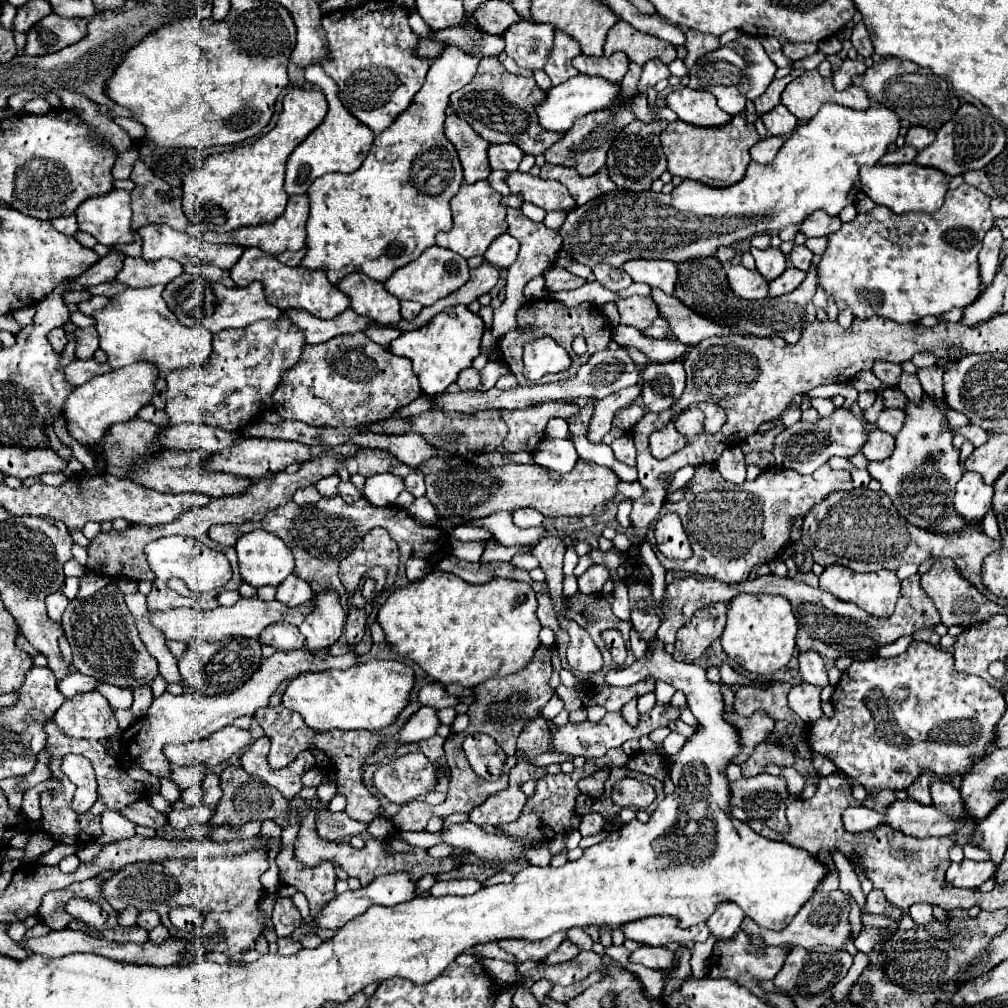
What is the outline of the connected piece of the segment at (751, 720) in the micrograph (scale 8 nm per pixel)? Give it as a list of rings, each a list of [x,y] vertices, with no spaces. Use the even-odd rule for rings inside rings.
[[[725,712],[725,718],[727,718],[727,722],[731,722],[733,726],[737,726],[739,736],[741,736],[741,742],[743,742],[743,750],[731,760],[731,762],[735,762],[735,764],[745,762],[745,760],[751,756],[753,748],[755,748],[761,740],[765,740],[765,738],[773,732],[773,726],[775,726],[773,720],[769,720],[765,712],[755,712],[753,716],[747,716],[747,718],[737,716],[735,712]]]

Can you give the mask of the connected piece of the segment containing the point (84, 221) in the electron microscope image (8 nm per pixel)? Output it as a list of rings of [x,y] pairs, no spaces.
[[[111,190],[105,196],[89,198],[75,212],[79,230],[95,236],[109,248],[129,244],[131,236],[131,196],[125,190]]]

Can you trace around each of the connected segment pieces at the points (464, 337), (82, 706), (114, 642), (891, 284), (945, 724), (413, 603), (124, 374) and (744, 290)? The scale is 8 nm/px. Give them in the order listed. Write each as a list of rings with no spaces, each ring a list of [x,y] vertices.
[[[467,306],[447,307],[444,312],[437,314],[431,322],[427,322],[419,330],[403,332],[395,342],[391,342],[389,352],[395,356],[409,358],[413,362],[413,372],[419,378],[421,390],[427,396],[435,396],[445,392],[445,388],[457,380],[457,374],[469,368],[473,358],[479,356],[483,328],[485,328],[483,320],[477,314],[469,312]]]
[[[99,692],[75,694],[75,698],[67,698],[55,714],[55,724],[69,738],[87,740],[111,740],[121,730],[113,708]]]
[[[115,582],[89,598],[73,598],[63,612],[61,626],[73,650],[73,666],[81,674],[131,690],[141,684],[149,684],[159,674],[157,660],[141,642],[133,616],[127,610],[125,598],[117,590]]]
[[[961,184],[957,190],[947,192],[941,210],[935,210],[935,214],[895,214],[885,206],[857,214],[853,222],[843,224],[839,232],[829,236],[829,248],[819,262],[819,284],[827,296],[845,300],[857,318],[881,316],[899,324],[915,324],[923,316],[941,316],[951,308],[965,308],[983,290],[977,254],[985,232],[995,220],[989,202],[991,198],[975,186]]]
[[[917,640],[899,656],[853,662],[835,686],[831,704],[835,716],[827,720],[819,718],[811,724],[811,748],[829,756],[843,774],[863,784],[869,796],[881,790],[907,790],[907,786],[917,780],[917,770],[933,770],[939,776],[961,778],[991,750],[993,728],[1007,708],[999,686],[991,686],[979,676],[959,674],[953,668],[951,652]]]
[[[433,570],[421,580],[397,588],[379,608],[377,622],[381,624],[385,632],[385,642],[391,646],[391,650],[419,664],[435,682],[443,686],[461,684],[475,688],[491,676],[509,676],[527,666],[527,662],[533,658],[533,652],[539,648],[541,624],[535,616],[535,610],[535,592],[525,582],[493,578],[487,584],[475,586],[467,584],[455,574]]]
[[[137,362],[103,376],[95,376],[85,386],[75,388],[69,394],[67,402],[63,404],[65,406],[63,416],[65,416],[65,426],[67,426],[69,436],[77,440],[81,446],[97,444],[103,438],[103,434],[107,434],[107,428],[111,428],[117,422],[127,422],[135,418],[139,408],[151,402],[157,378],[159,376],[153,364]]]
[[[733,264],[727,272],[731,290],[745,300],[760,300],[767,298],[769,282],[756,270],[749,270],[742,264]]]

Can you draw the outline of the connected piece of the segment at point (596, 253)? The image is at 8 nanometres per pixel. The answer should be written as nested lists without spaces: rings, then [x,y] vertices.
[[[823,104],[823,106],[819,108],[819,112],[815,114],[815,118],[807,120],[807,124],[801,124],[801,126],[795,130],[795,134],[789,136],[789,138],[783,142],[781,150],[777,152],[777,156],[775,156],[775,160],[773,160],[771,164],[761,166],[761,164],[757,164],[757,162],[751,162],[749,168],[747,168],[747,176],[745,176],[741,182],[737,182],[735,186],[729,186],[729,188],[709,188],[709,186],[705,186],[705,184],[701,184],[701,182],[695,182],[695,180],[683,180],[683,184],[677,186],[677,188],[673,190],[673,194],[655,194],[655,192],[651,192],[651,190],[647,190],[647,192],[643,192],[643,194],[631,194],[631,192],[627,192],[627,190],[621,190],[621,198],[619,198],[619,194],[617,194],[619,190],[615,190],[615,192],[603,194],[603,196],[599,196],[599,198],[587,202],[585,206],[575,208],[571,214],[567,214],[567,220],[565,220],[563,228],[559,230],[559,234],[561,234],[561,238],[563,238],[563,248],[565,248],[577,262],[581,262],[581,264],[585,264],[585,266],[595,266],[595,264],[599,264],[599,262],[607,262],[607,264],[619,268],[619,266],[623,266],[627,260],[633,260],[633,258],[649,258],[649,260],[661,258],[661,260],[671,260],[671,262],[685,262],[685,260],[693,260],[693,258],[707,258],[707,256],[713,256],[715,250],[717,250],[719,246],[731,246],[733,242],[739,242],[739,240],[743,240],[743,238],[751,238],[751,236],[757,234],[757,232],[759,232],[759,234],[763,234],[763,232],[779,232],[779,230],[783,230],[783,228],[789,226],[789,224],[801,224],[803,218],[807,218],[807,216],[809,216],[811,212],[815,212],[815,210],[825,210],[829,216],[837,216],[837,214],[849,204],[849,192],[851,192],[851,189],[856,187],[860,190],[861,188],[859,166],[863,166],[863,164],[877,164],[879,158],[887,152],[887,146],[889,146],[891,142],[895,142],[895,138],[897,138],[897,134],[899,134],[899,128],[901,128],[899,116],[897,116],[895,112],[883,108],[883,106],[871,106],[871,108],[867,108],[867,112],[865,112],[865,110],[859,112],[859,110],[843,108],[843,106],[839,106],[839,104]]]

